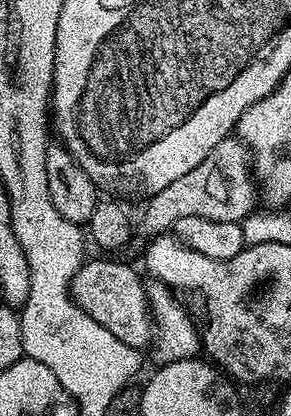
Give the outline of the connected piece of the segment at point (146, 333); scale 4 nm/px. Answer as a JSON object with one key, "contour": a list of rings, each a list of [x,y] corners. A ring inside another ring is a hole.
{"contour":[[[90,258],[83,263],[81,270],[74,275],[70,283],[70,297],[74,299],[76,306],[80,306],[80,310],[88,314],[88,318],[100,322],[100,326],[104,326],[108,334],[116,334],[116,338],[120,338],[124,346],[132,346],[139,350],[149,349],[154,339],[154,318],[150,314],[150,303],[146,297],[147,285],[142,284],[137,270],[132,265],[121,264],[120,261],[114,260],[118,258],[106,259],[110,260]]]}

